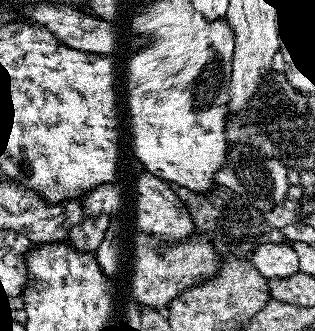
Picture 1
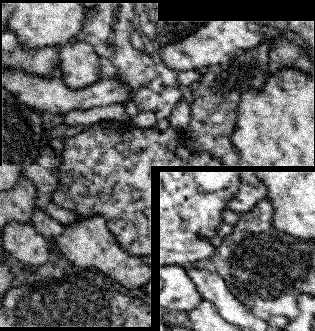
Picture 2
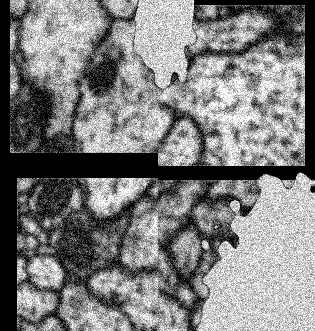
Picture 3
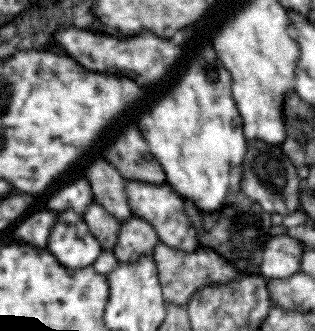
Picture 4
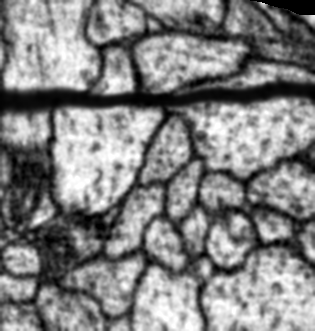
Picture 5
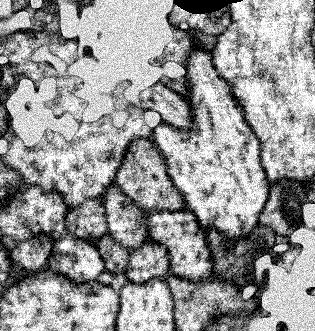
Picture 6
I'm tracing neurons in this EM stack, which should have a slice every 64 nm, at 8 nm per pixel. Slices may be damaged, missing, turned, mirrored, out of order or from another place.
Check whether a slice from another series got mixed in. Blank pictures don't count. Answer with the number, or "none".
2

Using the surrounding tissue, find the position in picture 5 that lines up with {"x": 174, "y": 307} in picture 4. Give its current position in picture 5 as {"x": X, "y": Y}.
{"x": 121, "y": 312}

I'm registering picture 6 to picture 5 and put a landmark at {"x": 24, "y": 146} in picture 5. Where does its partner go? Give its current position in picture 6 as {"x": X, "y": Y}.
{"x": 287, "y": 168}

